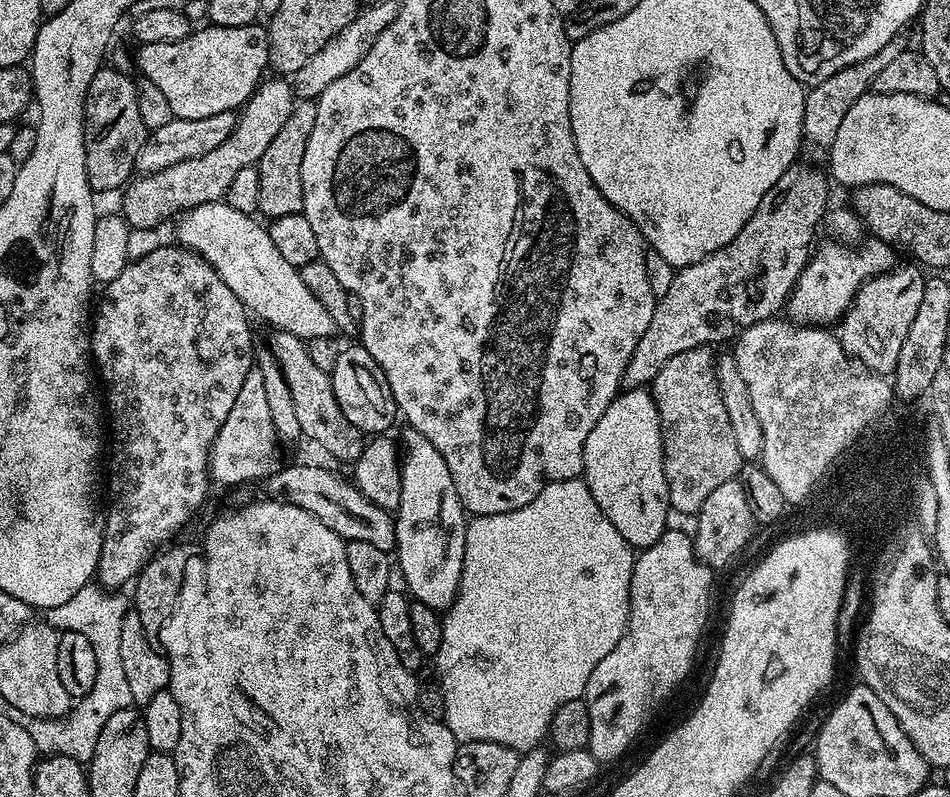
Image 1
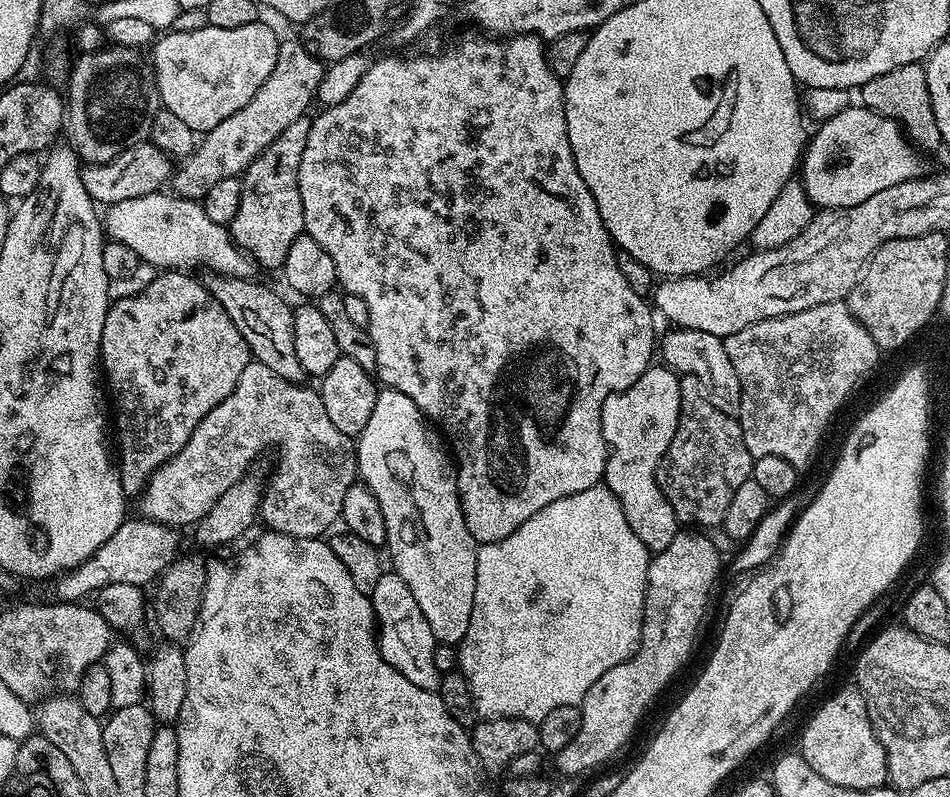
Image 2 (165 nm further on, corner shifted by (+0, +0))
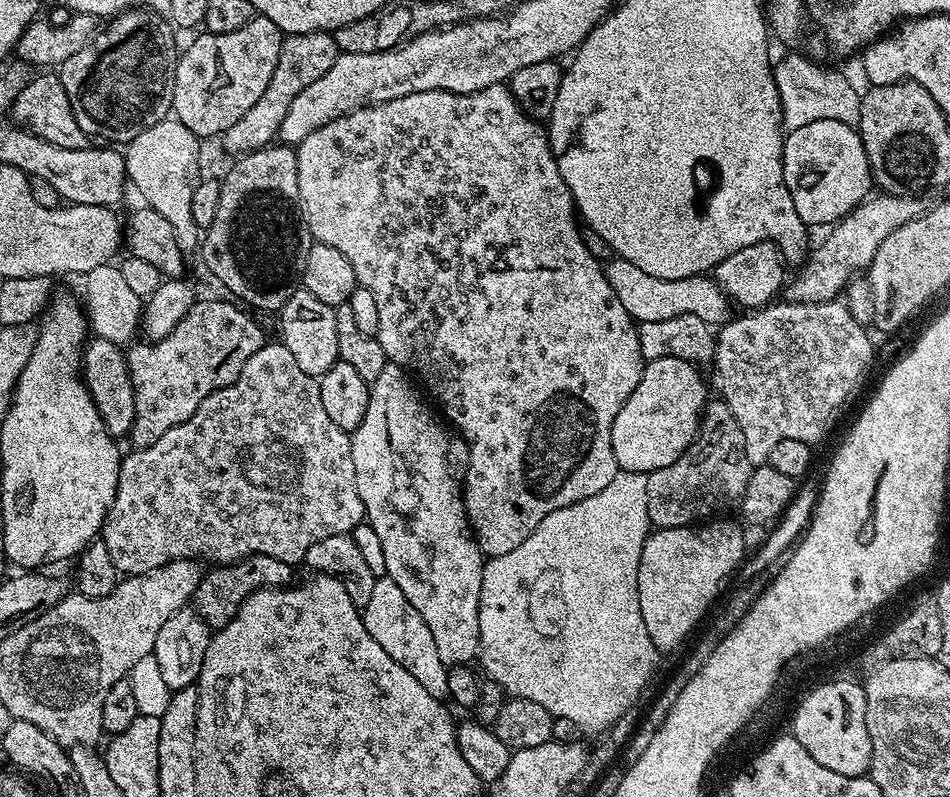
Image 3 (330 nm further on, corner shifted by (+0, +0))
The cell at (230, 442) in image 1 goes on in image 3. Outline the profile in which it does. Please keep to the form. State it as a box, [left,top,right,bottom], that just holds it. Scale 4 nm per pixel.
[102,342,366,576]

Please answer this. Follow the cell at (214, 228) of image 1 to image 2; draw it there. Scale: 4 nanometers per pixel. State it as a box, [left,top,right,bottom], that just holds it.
[102,191,253,276]

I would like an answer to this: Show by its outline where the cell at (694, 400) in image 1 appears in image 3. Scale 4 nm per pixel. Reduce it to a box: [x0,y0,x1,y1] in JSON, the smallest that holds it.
[646,398,753,529]

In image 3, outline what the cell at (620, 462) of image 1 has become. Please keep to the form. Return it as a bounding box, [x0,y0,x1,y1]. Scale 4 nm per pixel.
[612,356,710,473]

